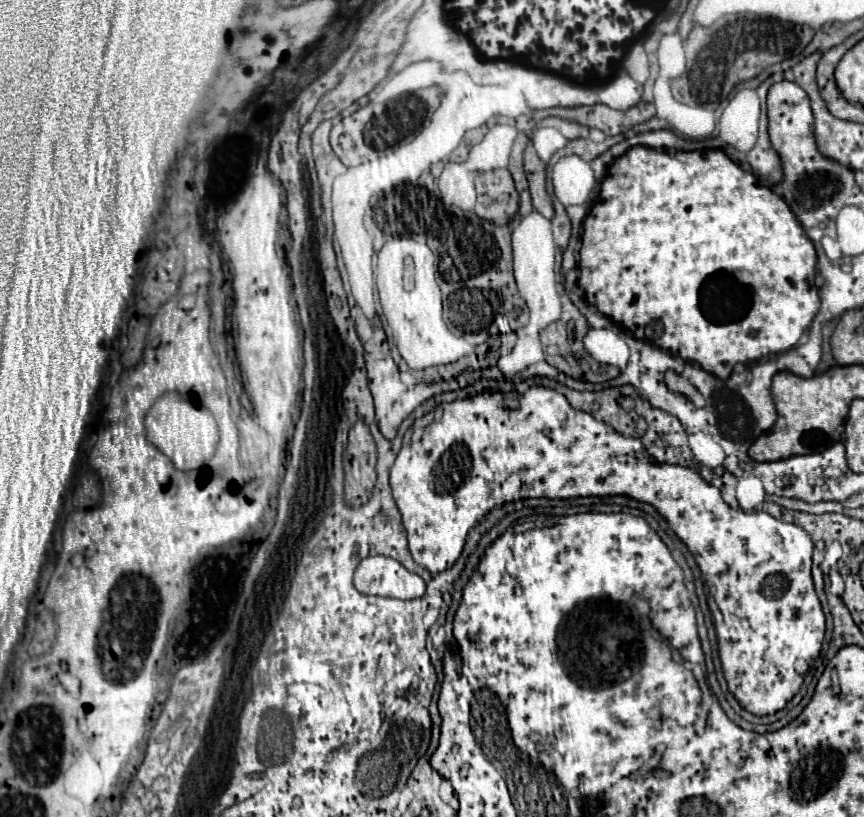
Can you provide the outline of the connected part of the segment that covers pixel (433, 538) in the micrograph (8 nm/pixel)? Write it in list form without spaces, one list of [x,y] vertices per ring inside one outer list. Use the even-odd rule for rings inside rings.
[[[531,386],[521,396],[515,410],[501,408],[497,398],[499,392],[483,392],[475,398],[441,404],[415,420],[407,430],[397,460],[391,466],[391,490],[403,516],[413,560],[433,574],[451,568],[463,552],[469,530],[493,508],[513,500],[623,494],[647,502],[687,544],[723,614],[723,624],[717,626],[715,632],[729,692],[745,710],[757,716],[775,714],[785,708],[804,682],[804,675],[797,673],[795,663],[805,661],[810,667],[821,652],[825,636],[825,614],[813,588],[811,536],[797,524],[777,520],[767,512],[747,514],[743,510],[733,510],[723,502],[721,492],[705,482],[697,470],[651,462],[639,438],[625,438],[605,422],[575,410],[567,398],[555,390]]]

